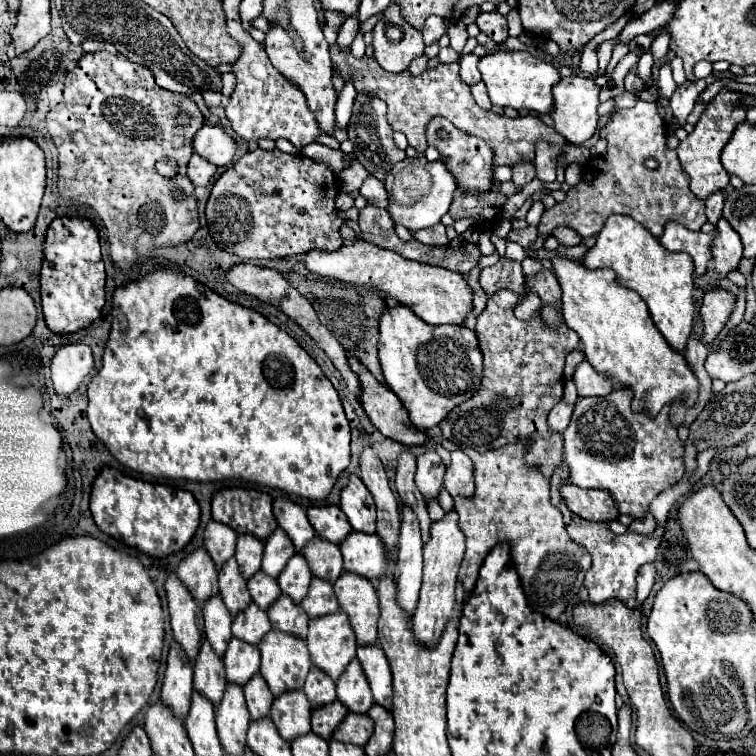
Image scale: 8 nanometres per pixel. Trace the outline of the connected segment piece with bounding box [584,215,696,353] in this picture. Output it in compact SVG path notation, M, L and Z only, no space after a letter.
M610 215L604 229L598 233L596 245L586 253L584 265L588 269L610 267L616 271L624 287L634 289L648 305L650 317L666 343L682 353L694 325L694 263L688 253L666 251L650 231L628 215Z

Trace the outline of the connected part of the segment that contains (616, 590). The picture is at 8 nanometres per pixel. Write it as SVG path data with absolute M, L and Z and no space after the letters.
M572 521L568 525L568 535L578 545L586 547L588 553L592 555L592 567L588 569L586 579L584 579L584 585L588 587L592 603L604 603L612 597L626 603L630 597L634 597L636 595L636 573L640 565L652 563L662 543L662 537L656 537L654 533L640 535L640 533L628 531L624 535L614 535L610 529L606 529L604 523L594 523L594 521L580 521L580 523Z

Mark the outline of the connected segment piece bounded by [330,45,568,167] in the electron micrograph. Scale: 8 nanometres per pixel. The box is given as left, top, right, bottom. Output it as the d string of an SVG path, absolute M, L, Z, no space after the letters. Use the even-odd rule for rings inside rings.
M330 45L330 55L336 57L336 63L332 65L344 81L352 81L354 77L354 87L356 93L368 95L368 97L378 97L386 101L388 113L386 119L392 125L394 131L402 131L408 137L408 145L414 147L418 153L424 153L428 143L426 143L426 127L434 117L446 117L450 119L460 131L486 139L488 147L494 151L494 167L498 165L512 165L522 159L534 159L534 145L536 141L544 139L548 143L556 145L566 145L568 141L556 133L552 127L544 125L538 117L526 115L526 117L508 117L504 113L494 113L486 111L476 105L470 87L460 79L458 75L458 65L450 63L444 65L440 63L434 69L426 69L422 75L412 75L410 71L402 71L398 75L384 71L374 57L362 57L356 59L350 53L350 47L340 47L340 45Z

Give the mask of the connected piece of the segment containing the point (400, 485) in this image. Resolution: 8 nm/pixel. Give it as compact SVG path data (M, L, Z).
M400 453L398 457L398 467L396 467L396 491L400 495L402 501L406 501L414 513L418 515L420 521L420 529L422 529L422 541L426 543L430 537L430 517L426 511L426 503L424 497L420 495L420 491L416 491L416 483L414 483L414 473L416 473L416 457L414 453Z

